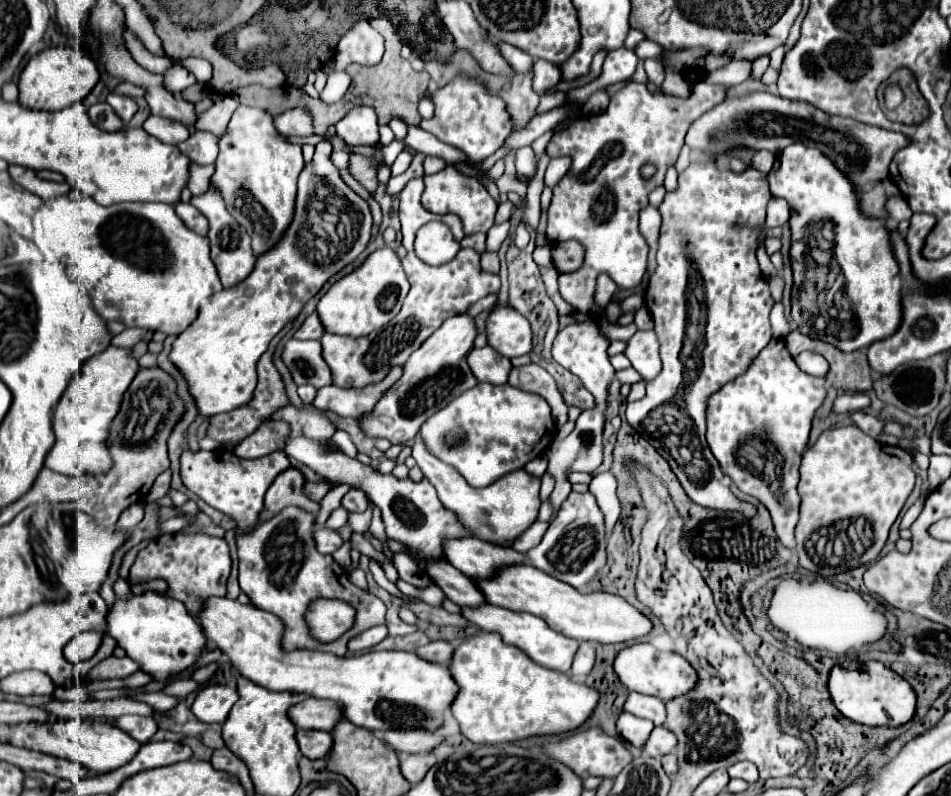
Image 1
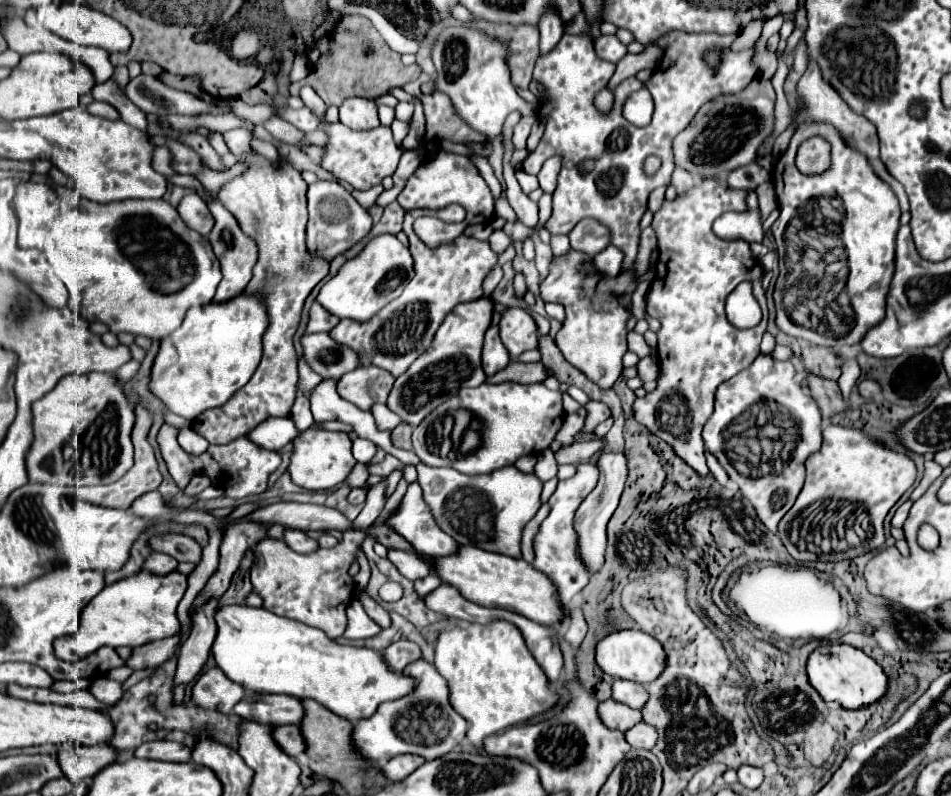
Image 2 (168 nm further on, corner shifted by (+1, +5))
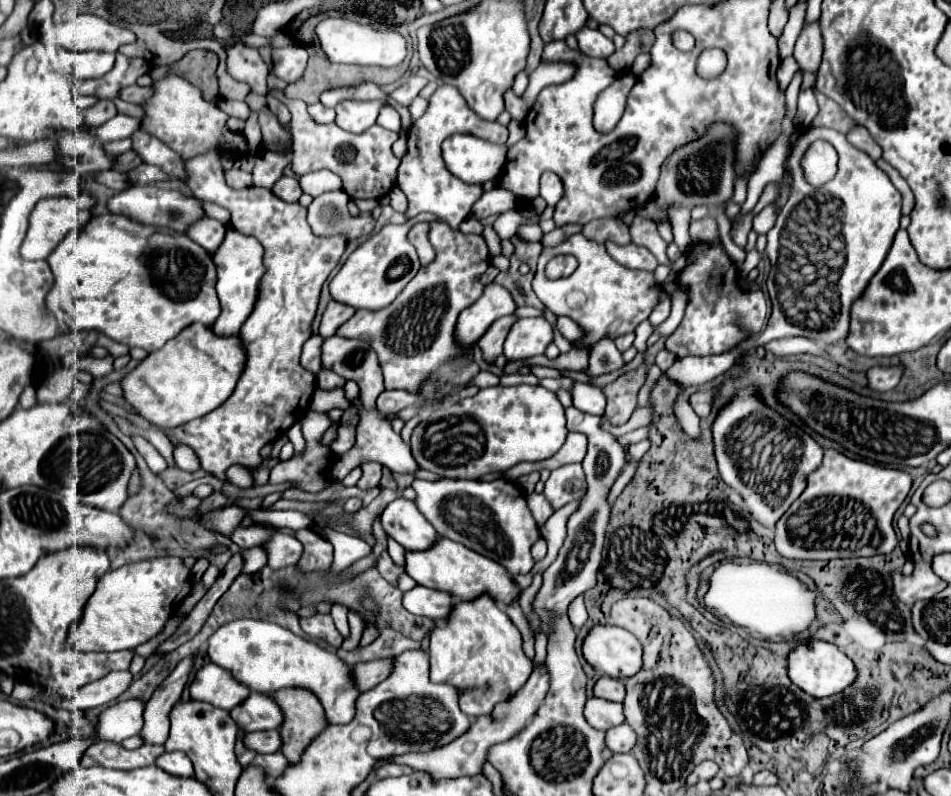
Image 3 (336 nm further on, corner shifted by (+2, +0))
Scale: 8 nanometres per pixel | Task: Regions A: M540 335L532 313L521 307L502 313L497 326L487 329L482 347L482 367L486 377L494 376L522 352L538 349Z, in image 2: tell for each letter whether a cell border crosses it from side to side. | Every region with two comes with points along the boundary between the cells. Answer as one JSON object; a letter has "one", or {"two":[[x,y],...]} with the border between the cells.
{"A":{"two":[[498,325],[499,337],[507,350],[508,356],[512,360]]}}

